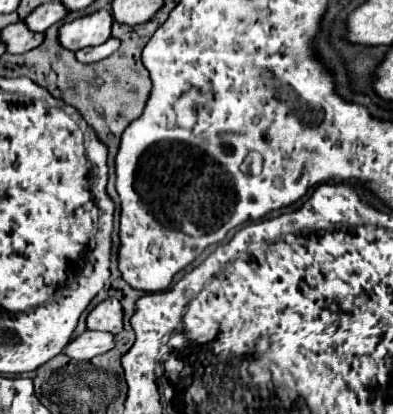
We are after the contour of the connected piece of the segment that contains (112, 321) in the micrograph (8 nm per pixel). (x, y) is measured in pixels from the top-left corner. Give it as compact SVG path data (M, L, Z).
M111 297L95 305L95 309L87 315L87 329L107 331L107 333L121 333L123 331L123 309L121 303Z

